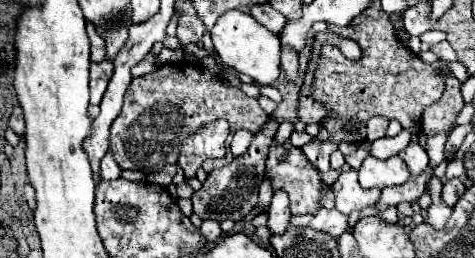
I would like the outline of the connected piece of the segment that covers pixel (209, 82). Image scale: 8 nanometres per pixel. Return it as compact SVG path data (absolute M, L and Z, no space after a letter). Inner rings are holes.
M191 61L167 63L129 83L123 109L111 125L109 149L121 169L143 173L161 171L165 165L175 163L175 155L185 137L201 129L207 119L221 117L229 121L233 131L243 127L253 133L267 121L267 113L255 97L245 95L239 87L225 87L217 73Z

